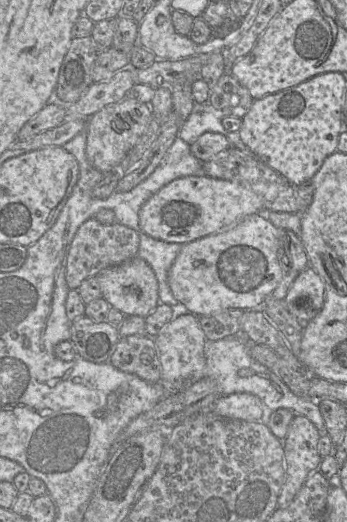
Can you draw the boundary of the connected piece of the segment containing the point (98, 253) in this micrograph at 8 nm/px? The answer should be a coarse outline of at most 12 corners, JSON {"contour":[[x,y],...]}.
{"contour":[[94,217],[78,228],[65,279],[83,280],[136,257],[139,234]]}

